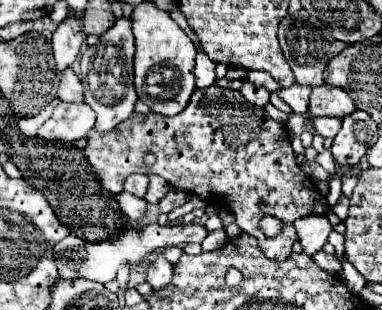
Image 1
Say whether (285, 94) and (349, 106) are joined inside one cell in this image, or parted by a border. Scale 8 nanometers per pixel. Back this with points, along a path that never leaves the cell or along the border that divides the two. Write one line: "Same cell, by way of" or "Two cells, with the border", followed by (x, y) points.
Two cells, with the border (309, 117), (308, 112), (310, 109), (310, 96), (312, 93), (312, 88)

